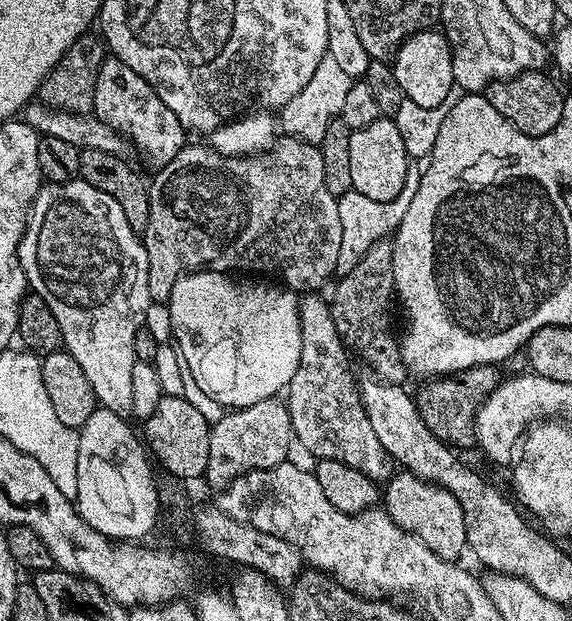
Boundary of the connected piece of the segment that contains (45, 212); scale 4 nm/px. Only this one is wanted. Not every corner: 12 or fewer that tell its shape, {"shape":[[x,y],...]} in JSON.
{"shape":[[81,177],[18,256],[97,402],[130,413],[146,245]]}

